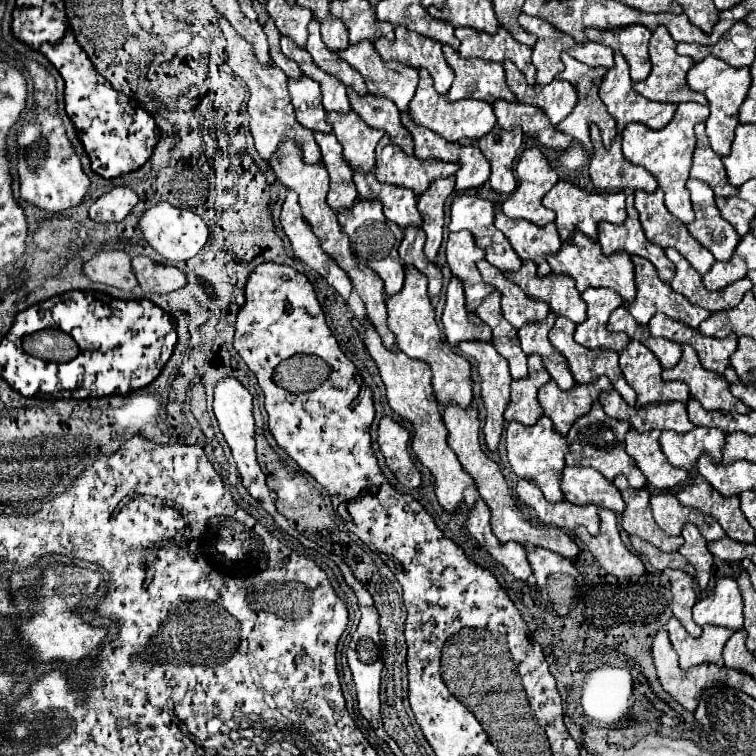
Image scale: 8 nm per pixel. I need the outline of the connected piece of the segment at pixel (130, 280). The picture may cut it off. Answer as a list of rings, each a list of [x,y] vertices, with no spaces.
[[[100,252],[84,264],[84,272],[90,280],[120,288],[124,292],[130,292],[138,286],[130,256],[126,252]]]

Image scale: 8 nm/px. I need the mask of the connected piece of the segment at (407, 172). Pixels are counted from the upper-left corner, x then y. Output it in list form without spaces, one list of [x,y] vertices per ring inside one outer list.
[[[384,136],[376,148],[376,178],[380,182],[408,186],[422,194],[432,180],[452,176],[458,170],[454,162],[420,162],[414,154],[404,154],[388,136]]]

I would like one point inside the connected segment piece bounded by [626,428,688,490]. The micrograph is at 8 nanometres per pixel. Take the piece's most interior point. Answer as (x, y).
(643, 448)

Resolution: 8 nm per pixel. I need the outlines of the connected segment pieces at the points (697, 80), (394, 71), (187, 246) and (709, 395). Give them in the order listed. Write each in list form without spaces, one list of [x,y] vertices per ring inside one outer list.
[[[708,56],[702,62],[694,64],[688,72],[688,86],[694,92],[702,92],[708,98],[708,106],[710,106],[710,116],[706,120],[706,134],[710,140],[710,146],[716,154],[720,156],[728,156],[730,154],[730,146],[732,146],[732,138],[734,138],[734,130],[740,124],[738,122],[738,108],[744,102],[744,96],[748,96],[748,88],[750,88],[752,76],[750,76],[750,68],[742,66],[742,68],[734,68],[728,66],[724,62],[720,62],[720,58],[716,56]]]
[[[372,42],[350,44],[348,50],[340,50],[340,58],[344,58],[350,66],[354,66],[364,76],[368,92],[372,92],[376,96],[390,98],[402,112],[408,110],[410,98],[414,96],[416,86],[418,86],[418,70],[416,68],[400,66],[400,62],[380,62],[380,54],[376,54],[376,48]]]
[[[160,202],[152,206],[140,220],[140,230],[144,232],[144,238],[150,242],[150,246],[162,254],[166,260],[180,262],[180,260],[190,260],[196,256],[206,240],[208,240],[208,226],[202,222],[200,216],[196,216],[190,210],[180,210],[168,202]]]
[[[682,346],[682,358],[676,366],[666,368],[662,372],[664,380],[682,380],[690,388],[690,396],[696,398],[706,410],[722,410],[722,412],[740,412],[748,414],[748,406],[732,396],[730,382],[724,382],[720,374],[704,370],[700,366],[700,358],[692,346]]]

